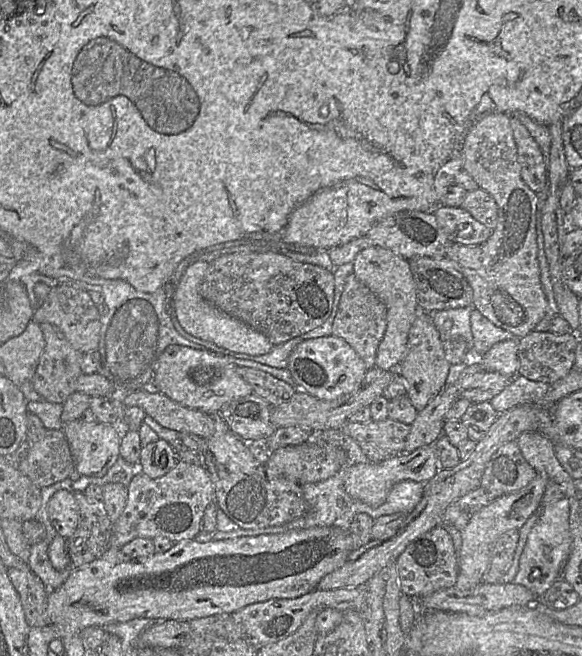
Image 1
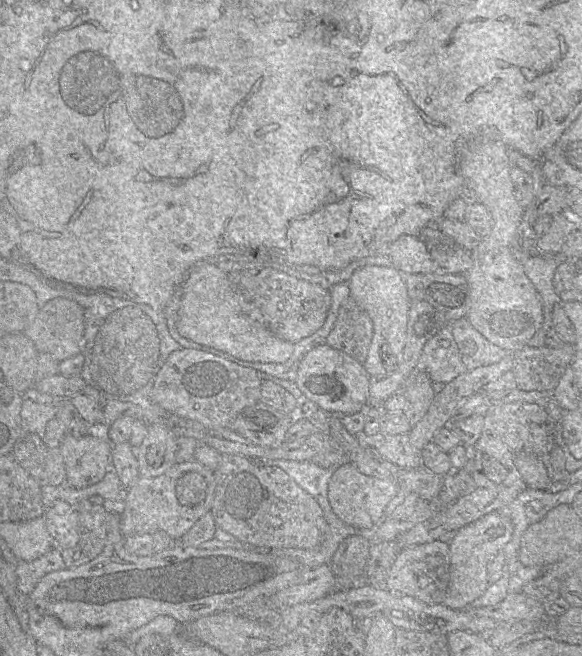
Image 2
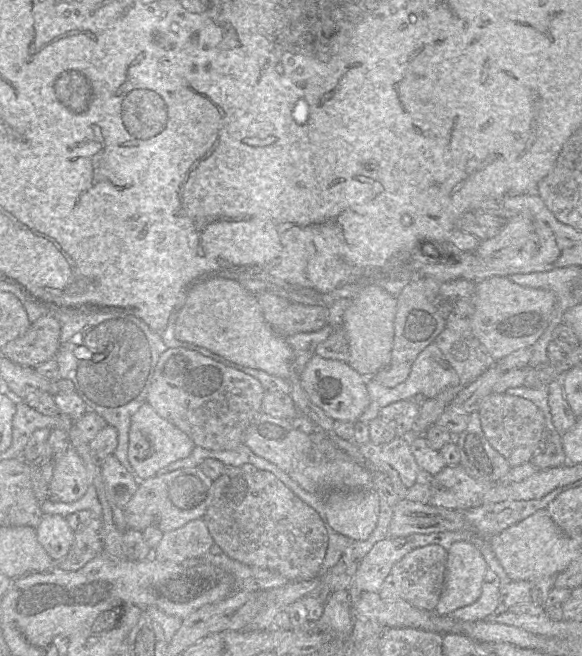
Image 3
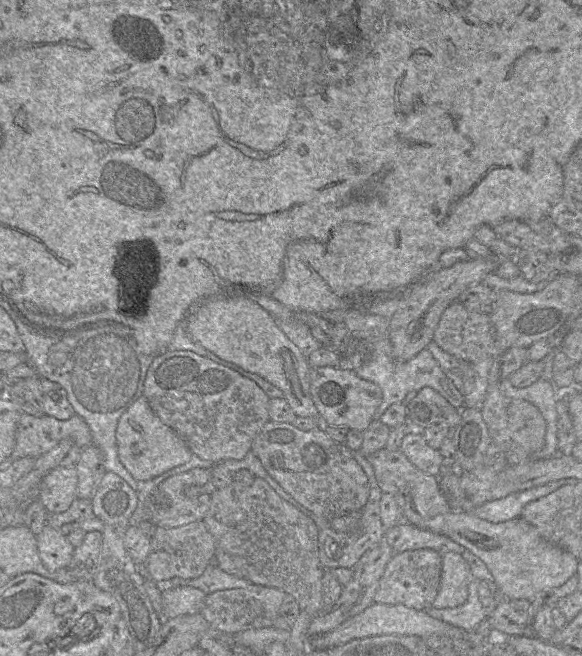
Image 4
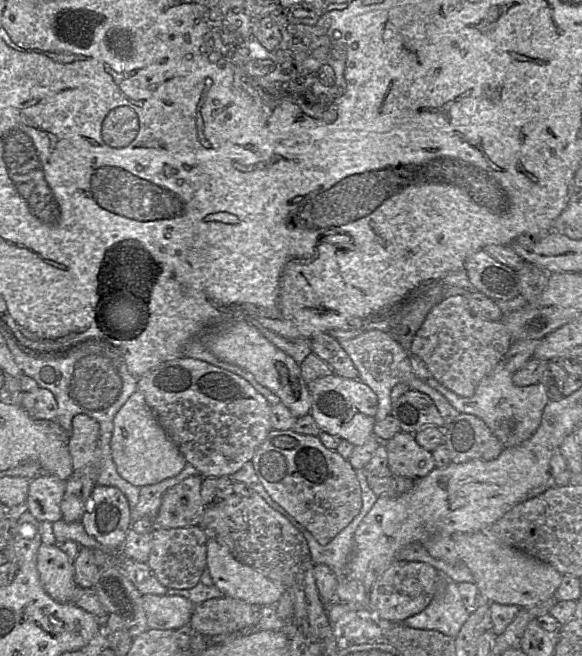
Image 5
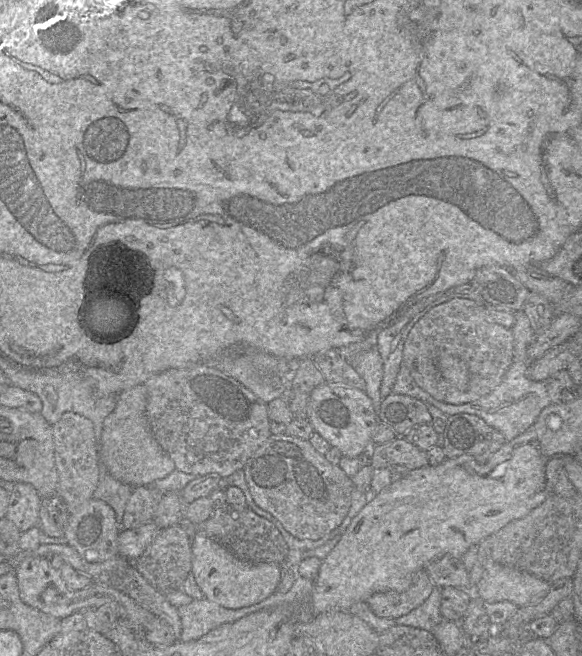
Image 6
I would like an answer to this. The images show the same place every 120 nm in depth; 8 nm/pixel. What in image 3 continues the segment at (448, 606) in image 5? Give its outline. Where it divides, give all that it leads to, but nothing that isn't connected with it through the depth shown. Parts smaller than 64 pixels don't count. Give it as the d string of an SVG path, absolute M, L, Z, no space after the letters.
M494 580L490 583L484 582L482 585L481 595L476 602L456 609L447 616L462 621L485 620L498 607L500 586L500 580Z

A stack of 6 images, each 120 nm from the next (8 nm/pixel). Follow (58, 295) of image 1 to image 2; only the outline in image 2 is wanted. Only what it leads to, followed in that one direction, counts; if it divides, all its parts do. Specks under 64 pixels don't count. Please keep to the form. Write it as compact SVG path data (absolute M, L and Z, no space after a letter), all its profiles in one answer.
M56 297L38 308L34 320L23 333L34 343L39 353L50 354L55 360L62 361L81 353L84 330L83 308L73 300Z

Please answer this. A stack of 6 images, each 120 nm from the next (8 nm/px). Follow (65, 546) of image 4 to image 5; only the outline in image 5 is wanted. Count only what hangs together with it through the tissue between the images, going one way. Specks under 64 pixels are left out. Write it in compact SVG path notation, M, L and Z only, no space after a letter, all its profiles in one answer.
M42 543L38 550L37 569L45 591L57 602L74 602L73 560L57 544Z

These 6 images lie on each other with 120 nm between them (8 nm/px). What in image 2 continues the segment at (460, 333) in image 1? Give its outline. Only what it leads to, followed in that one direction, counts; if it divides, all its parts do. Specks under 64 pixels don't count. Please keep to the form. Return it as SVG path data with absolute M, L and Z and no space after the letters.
M448 323L425 343L415 372L425 372L432 382L446 384L466 371Z

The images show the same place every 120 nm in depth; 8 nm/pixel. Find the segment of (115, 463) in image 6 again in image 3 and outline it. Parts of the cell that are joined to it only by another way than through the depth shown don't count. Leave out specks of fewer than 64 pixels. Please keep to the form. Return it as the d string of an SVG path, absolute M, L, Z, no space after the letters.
M148 402L131 417L127 455L135 474L141 480L156 476L159 470L188 457L194 447L195 443L186 433L161 417Z

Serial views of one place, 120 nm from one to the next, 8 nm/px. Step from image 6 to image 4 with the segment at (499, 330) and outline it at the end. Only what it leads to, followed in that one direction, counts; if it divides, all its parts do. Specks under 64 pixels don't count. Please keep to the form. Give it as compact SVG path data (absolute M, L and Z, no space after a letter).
M458 301L452 302L443 311L432 341L448 354L469 362L486 357L501 356L501 352L496 346L490 316L485 313L471 312Z

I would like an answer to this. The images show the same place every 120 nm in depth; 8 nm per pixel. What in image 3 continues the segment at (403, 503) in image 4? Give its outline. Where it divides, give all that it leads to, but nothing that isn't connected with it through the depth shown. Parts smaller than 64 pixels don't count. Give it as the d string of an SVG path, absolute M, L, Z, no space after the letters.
M397 436L385 444L374 444L368 441L358 445L358 448L372 468L386 475L400 500L406 499L423 504L430 502L433 476L417 464L411 452L409 439Z

